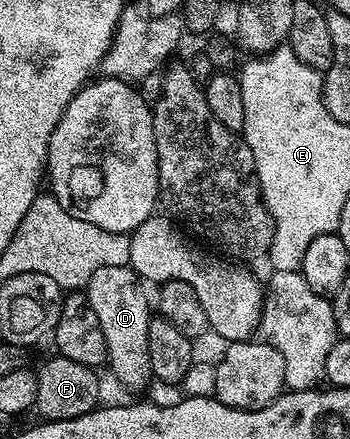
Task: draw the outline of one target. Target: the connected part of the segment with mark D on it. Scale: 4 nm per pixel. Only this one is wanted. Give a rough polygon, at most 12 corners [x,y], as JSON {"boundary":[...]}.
{"boundary":[[129,266],[86,286],[108,369],[138,391],[151,382],[152,312]]}

